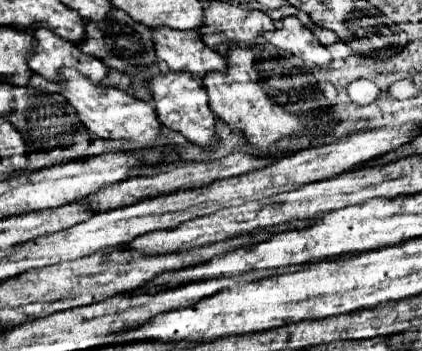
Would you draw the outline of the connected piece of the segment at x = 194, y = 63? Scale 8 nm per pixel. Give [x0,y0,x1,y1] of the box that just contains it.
[153,29,227,77]

